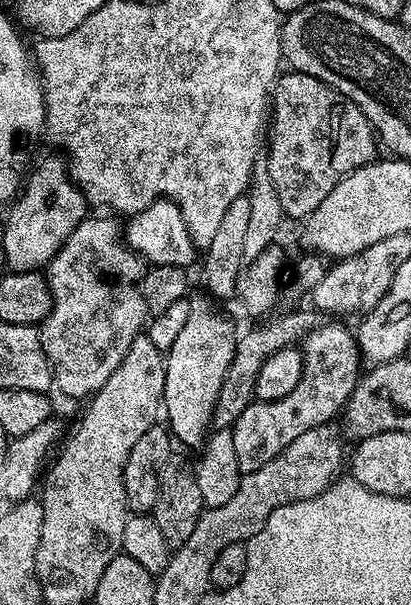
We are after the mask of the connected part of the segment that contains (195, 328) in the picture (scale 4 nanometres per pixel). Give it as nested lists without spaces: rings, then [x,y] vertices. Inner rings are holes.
[[[207,292],[189,296],[190,314],[174,345],[166,353],[164,397],[162,405],[171,434],[180,444],[199,448],[206,440],[213,422],[222,381],[233,363],[237,331],[220,311],[217,300]]]

